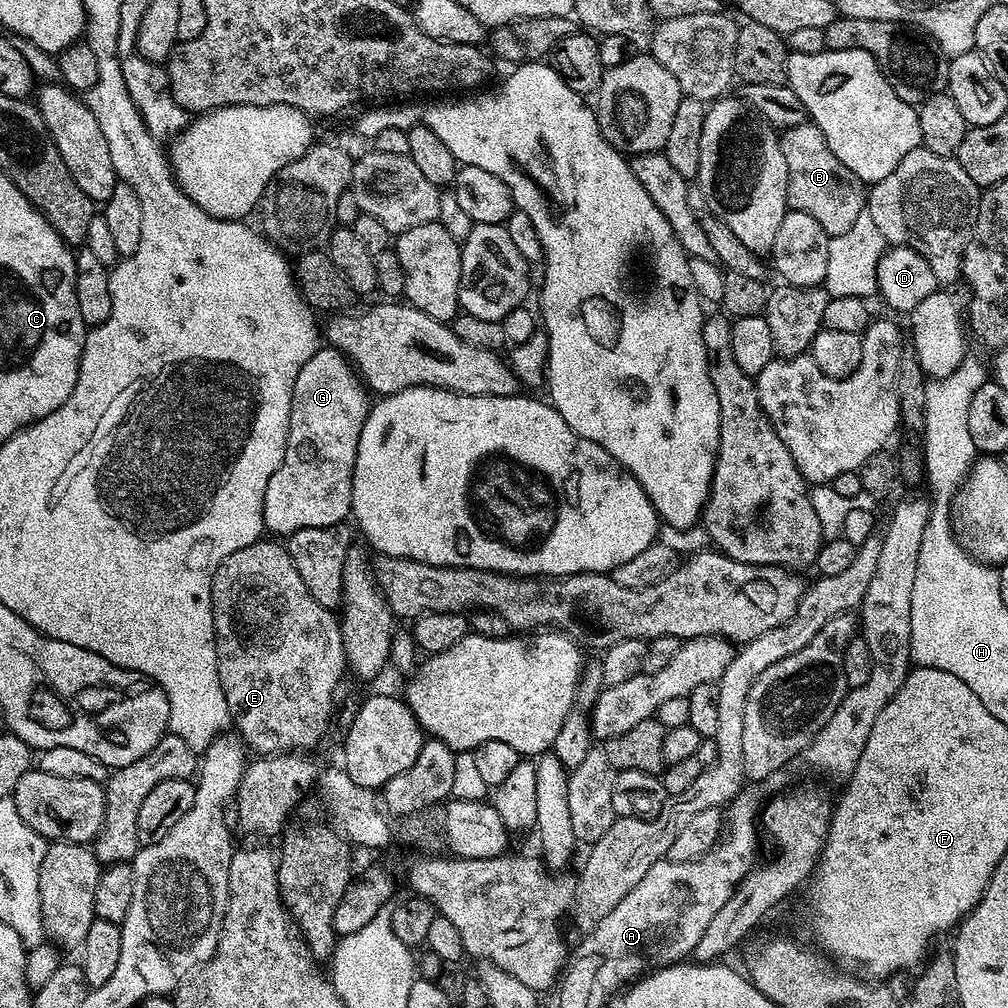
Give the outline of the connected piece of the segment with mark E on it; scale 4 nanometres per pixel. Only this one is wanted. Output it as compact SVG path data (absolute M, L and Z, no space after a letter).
M261 538L246 546L242 550L234 550L234 554L227 556L218 567L212 579L212 625L216 631L216 665L218 666L218 678L222 690L226 694L226 706L231 723L236 724L239 739L256 754L296 754L300 748L312 748L328 732L328 723L332 720L332 703L336 700L336 687L340 679L346 676L346 661L344 659L344 647L342 646L342 634L337 613L331 608L322 606L306 590L306 582L302 582L298 570L294 570L294 562L290 558L287 547L283 543L272 538Z

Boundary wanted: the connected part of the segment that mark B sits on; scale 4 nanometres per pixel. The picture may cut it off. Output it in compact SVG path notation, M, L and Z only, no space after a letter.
M805 122L793 128L783 129L779 142L782 158L786 158L786 170L788 171L789 209L802 214L810 214L810 218L815 218L818 221L818 226L822 226L822 230L826 230L829 237L843 234L849 230L850 226L857 221L858 214L866 208L864 181L858 179L850 170L846 170L846 166L842 166L842 162L838 162L838 158L834 158L822 130L818 130L818 126L814 123Z

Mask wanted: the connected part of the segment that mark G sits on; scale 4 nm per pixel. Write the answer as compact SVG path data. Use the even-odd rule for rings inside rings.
M317 347L310 362L298 370L282 466L274 470L266 486L264 526L269 533L287 538L303 528L334 526L349 519L354 462L358 458L358 438L368 417L368 396L363 379L339 348Z

